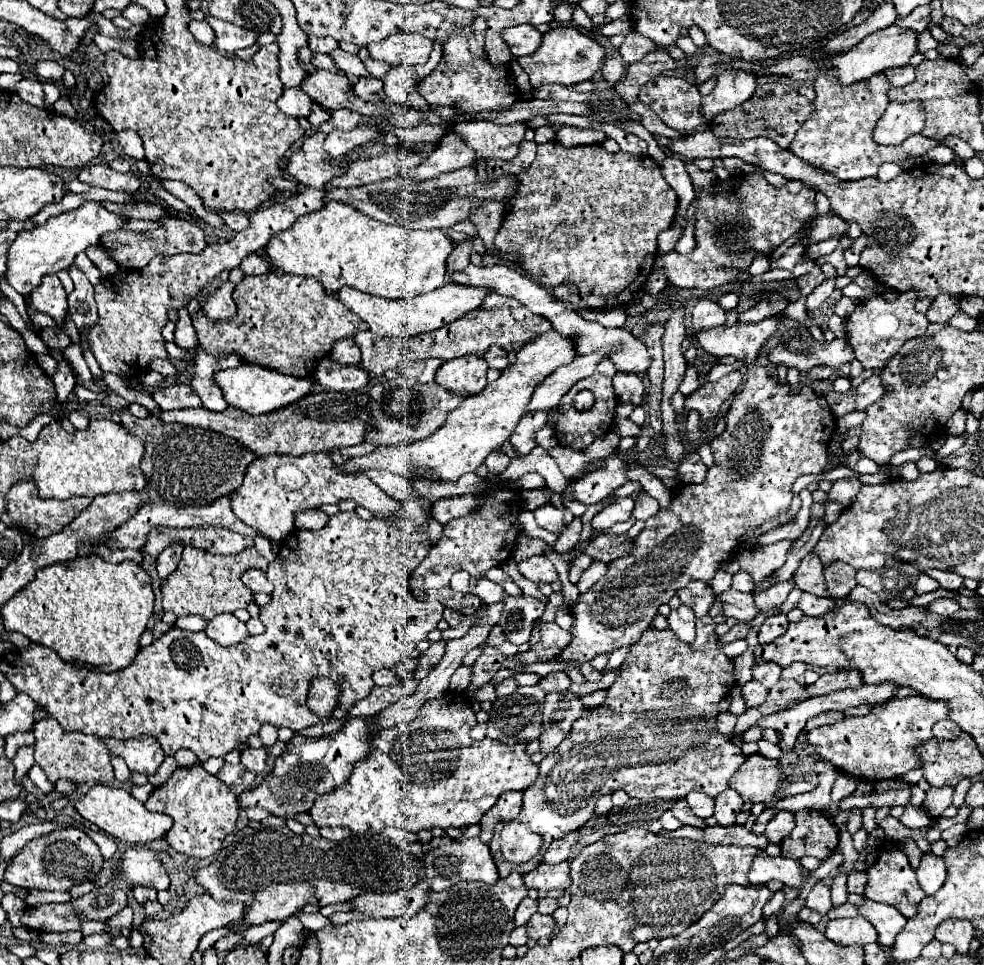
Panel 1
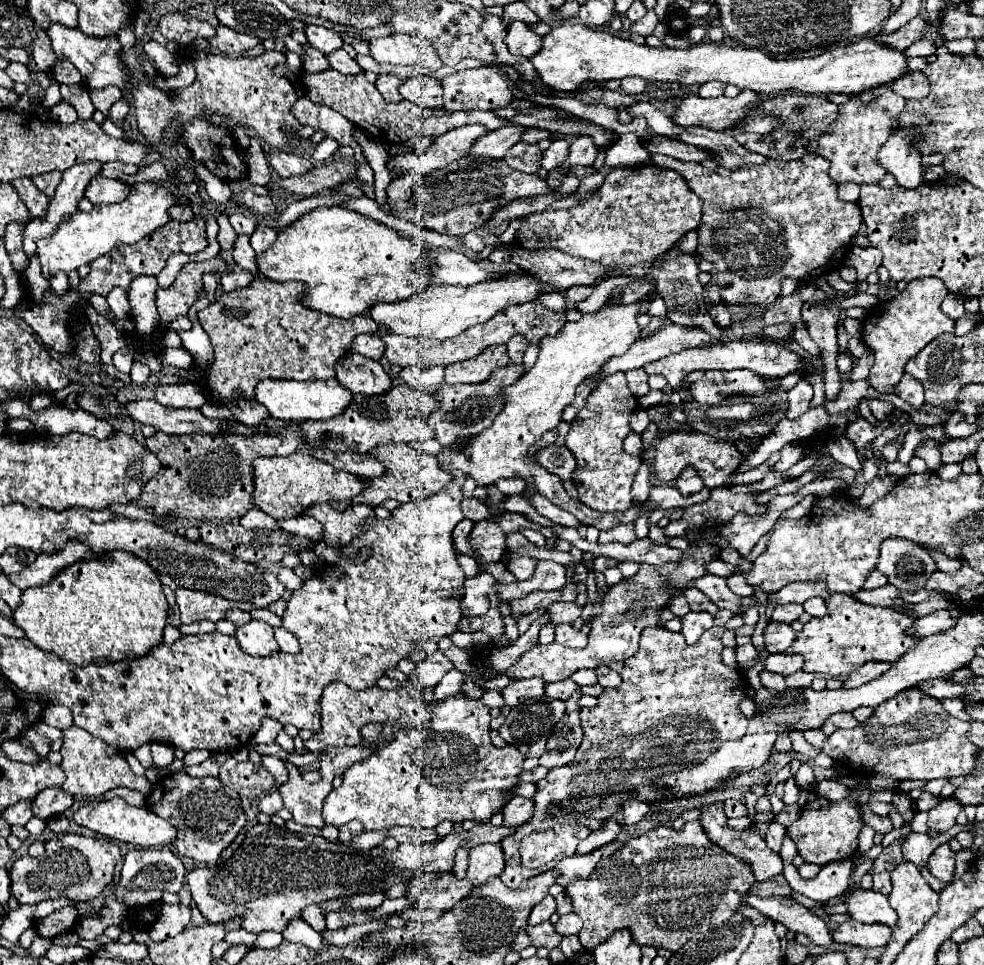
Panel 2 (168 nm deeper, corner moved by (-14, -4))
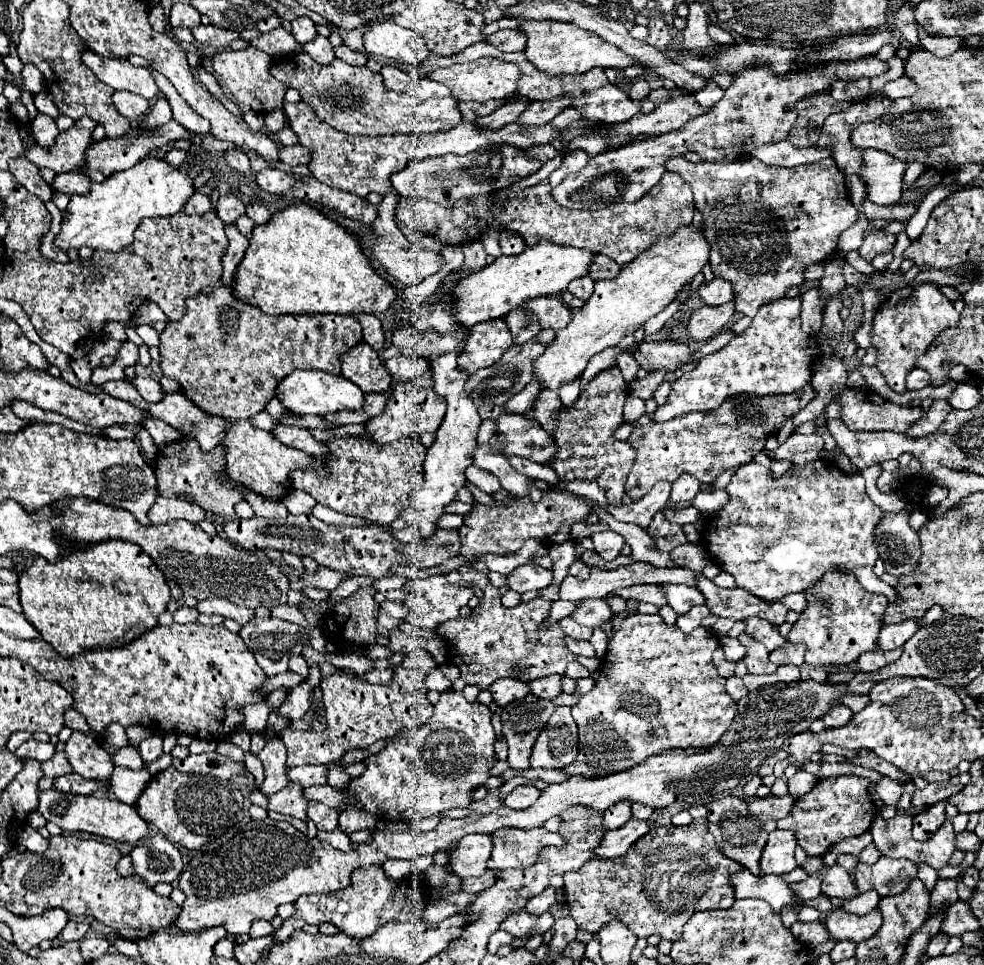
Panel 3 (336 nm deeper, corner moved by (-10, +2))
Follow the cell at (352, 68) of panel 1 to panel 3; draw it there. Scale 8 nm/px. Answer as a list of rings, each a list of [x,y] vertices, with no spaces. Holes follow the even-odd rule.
[[[317,35],[315,41],[311,43],[305,43],[303,45],[305,53],[309,53],[317,63],[323,63],[323,65],[331,65],[335,61],[335,53],[333,53],[333,45],[329,43],[327,37],[321,37]]]

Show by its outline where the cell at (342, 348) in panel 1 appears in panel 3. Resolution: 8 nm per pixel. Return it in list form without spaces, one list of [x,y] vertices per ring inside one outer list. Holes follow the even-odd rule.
[[[357,315],[357,321],[363,327],[363,341],[371,345],[375,351],[381,351],[385,347],[385,335],[381,331],[381,323],[373,315]]]

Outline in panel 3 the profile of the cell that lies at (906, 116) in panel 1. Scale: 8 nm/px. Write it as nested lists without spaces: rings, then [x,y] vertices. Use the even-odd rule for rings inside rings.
[[[865,149],[863,159],[865,169],[863,173],[859,173],[859,177],[863,177],[867,185],[867,199],[879,205],[899,203],[907,163],[879,149]]]

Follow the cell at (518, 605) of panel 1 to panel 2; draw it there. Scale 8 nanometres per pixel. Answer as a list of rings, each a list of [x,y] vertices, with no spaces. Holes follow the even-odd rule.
[[[553,603],[547,607],[547,615],[551,615],[553,625],[575,623],[583,617],[583,607],[579,607],[577,603]]]

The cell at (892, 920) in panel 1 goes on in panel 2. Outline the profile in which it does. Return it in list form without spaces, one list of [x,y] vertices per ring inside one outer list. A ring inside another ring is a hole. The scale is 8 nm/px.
[[[849,887],[843,891],[843,895],[853,919],[861,923],[883,923],[887,927],[897,925],[897,913],[889,905],[887,895],[877,891],[863,891],[861,887]]]

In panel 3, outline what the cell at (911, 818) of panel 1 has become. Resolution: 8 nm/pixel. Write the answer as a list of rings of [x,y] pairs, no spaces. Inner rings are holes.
[[[915,863],[915,865],[917,865],[919,879],[921,879],[921,881],[925,881],[929,889],[933,889],[933,885],[935,885],[935,881],[937,881],[937,871],[935,871],[935,869],[931,869],[931,867],[929,867],[929,865],[925,865],[925,863]]]

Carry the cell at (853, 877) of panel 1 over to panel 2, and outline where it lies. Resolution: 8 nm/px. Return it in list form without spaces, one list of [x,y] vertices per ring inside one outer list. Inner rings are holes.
[[[889,871],[875,873],[875,875],[873,875],[873,891],[885,893],[885,895],[891,893],[891,879],[889,879]]]

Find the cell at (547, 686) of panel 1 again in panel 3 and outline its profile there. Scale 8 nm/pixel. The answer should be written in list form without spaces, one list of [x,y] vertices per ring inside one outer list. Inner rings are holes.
[[[551,675],[551,677],[541,677],[535,681],[529,681],[529,687],[531,687],[531,693],[535,693],[537,697],[553,701],[559,695],[563,695],[561,681],[563,681],[563,675]]]

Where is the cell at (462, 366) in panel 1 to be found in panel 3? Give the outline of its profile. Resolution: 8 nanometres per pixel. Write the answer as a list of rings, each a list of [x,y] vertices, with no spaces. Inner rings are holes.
[[[491,319],[471,327],[463,351],[457,355],[457,365],[463,373],[471,375],[479,369],[491,367],[511,347],[511,333],[503,319]]]

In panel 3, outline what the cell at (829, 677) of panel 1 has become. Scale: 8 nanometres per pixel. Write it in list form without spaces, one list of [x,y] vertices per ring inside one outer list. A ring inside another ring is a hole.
[[[901,649],[863,653],[863,655],[857,659],[857,667],[859,667],[859,671],[877,671],[877,669],[881,669],[881,667],[897,661],[899,655],[901,655]]]

